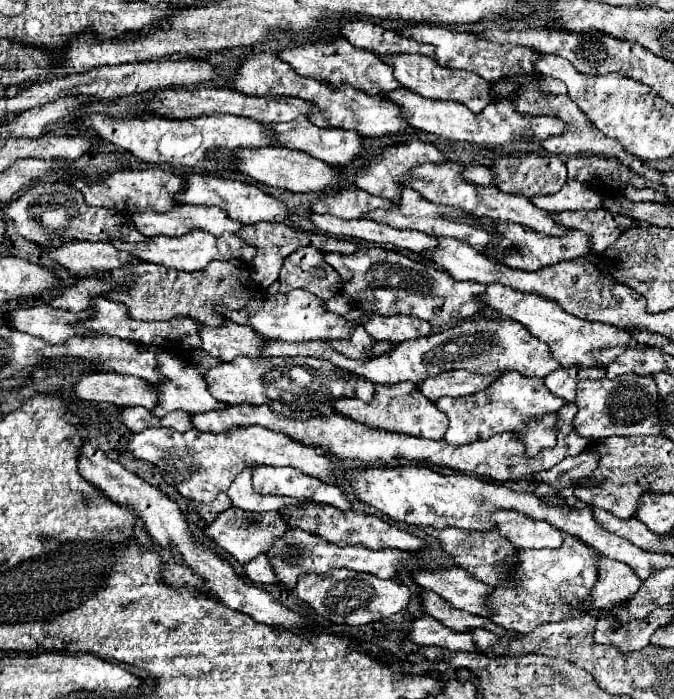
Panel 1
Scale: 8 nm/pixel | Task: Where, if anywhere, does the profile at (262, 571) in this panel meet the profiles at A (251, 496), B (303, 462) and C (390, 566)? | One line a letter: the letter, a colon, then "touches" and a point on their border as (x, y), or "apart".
A: apart
B: apart
C: touches (272, 568)

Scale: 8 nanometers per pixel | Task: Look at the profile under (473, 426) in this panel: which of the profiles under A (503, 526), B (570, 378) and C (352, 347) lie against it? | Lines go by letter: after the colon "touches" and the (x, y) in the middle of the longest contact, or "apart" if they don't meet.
A: apart
B: touches (552, 392)
C: apart

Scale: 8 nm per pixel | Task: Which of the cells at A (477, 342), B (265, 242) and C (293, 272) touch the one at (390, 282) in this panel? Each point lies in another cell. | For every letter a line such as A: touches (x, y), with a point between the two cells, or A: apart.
A: touches (453, 324)
B: touches (341, 252)
C: touches (334, 270)

